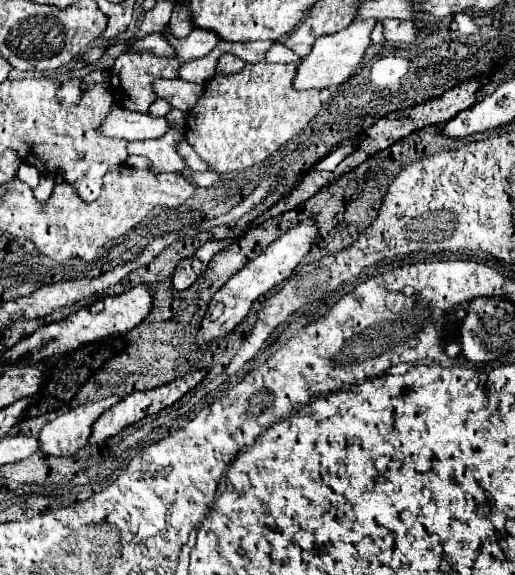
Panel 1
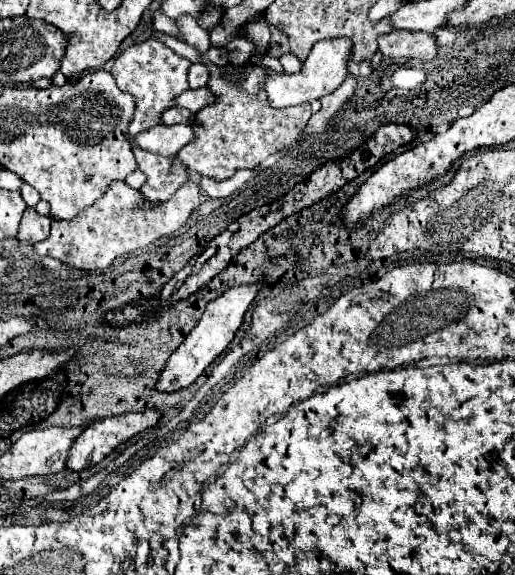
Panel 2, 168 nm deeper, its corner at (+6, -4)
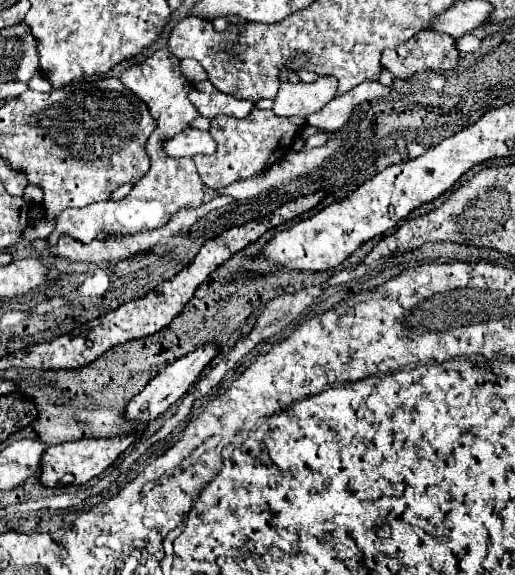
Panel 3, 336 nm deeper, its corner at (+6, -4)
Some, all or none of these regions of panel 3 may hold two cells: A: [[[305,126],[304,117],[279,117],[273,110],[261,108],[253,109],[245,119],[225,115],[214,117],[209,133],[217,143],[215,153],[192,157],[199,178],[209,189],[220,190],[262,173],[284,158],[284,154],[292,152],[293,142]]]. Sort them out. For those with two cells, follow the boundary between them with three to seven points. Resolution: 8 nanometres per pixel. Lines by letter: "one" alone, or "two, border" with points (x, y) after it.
A: one

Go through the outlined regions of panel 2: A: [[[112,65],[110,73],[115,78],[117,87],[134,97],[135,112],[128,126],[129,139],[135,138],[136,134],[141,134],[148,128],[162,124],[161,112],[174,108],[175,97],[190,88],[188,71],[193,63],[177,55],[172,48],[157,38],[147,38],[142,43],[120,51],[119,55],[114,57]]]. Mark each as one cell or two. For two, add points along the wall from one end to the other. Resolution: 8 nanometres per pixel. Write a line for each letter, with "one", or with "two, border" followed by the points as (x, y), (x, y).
A: one

